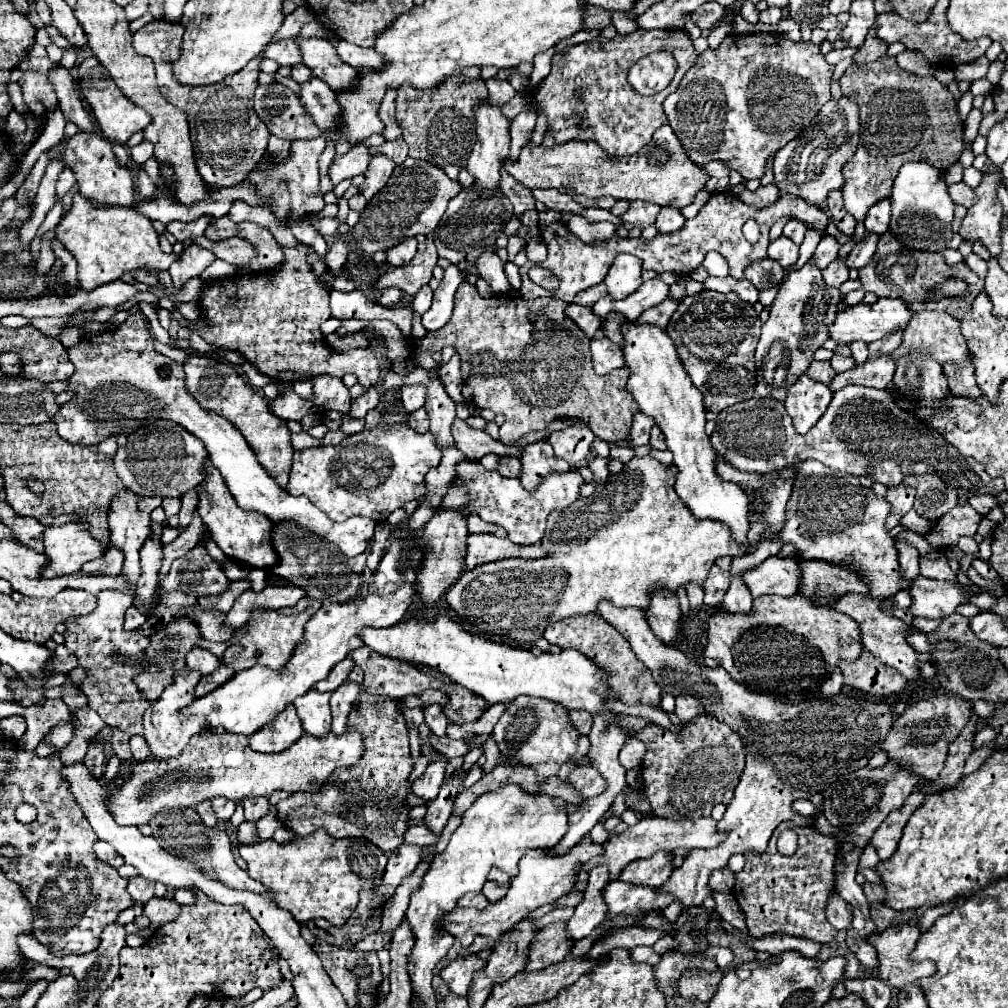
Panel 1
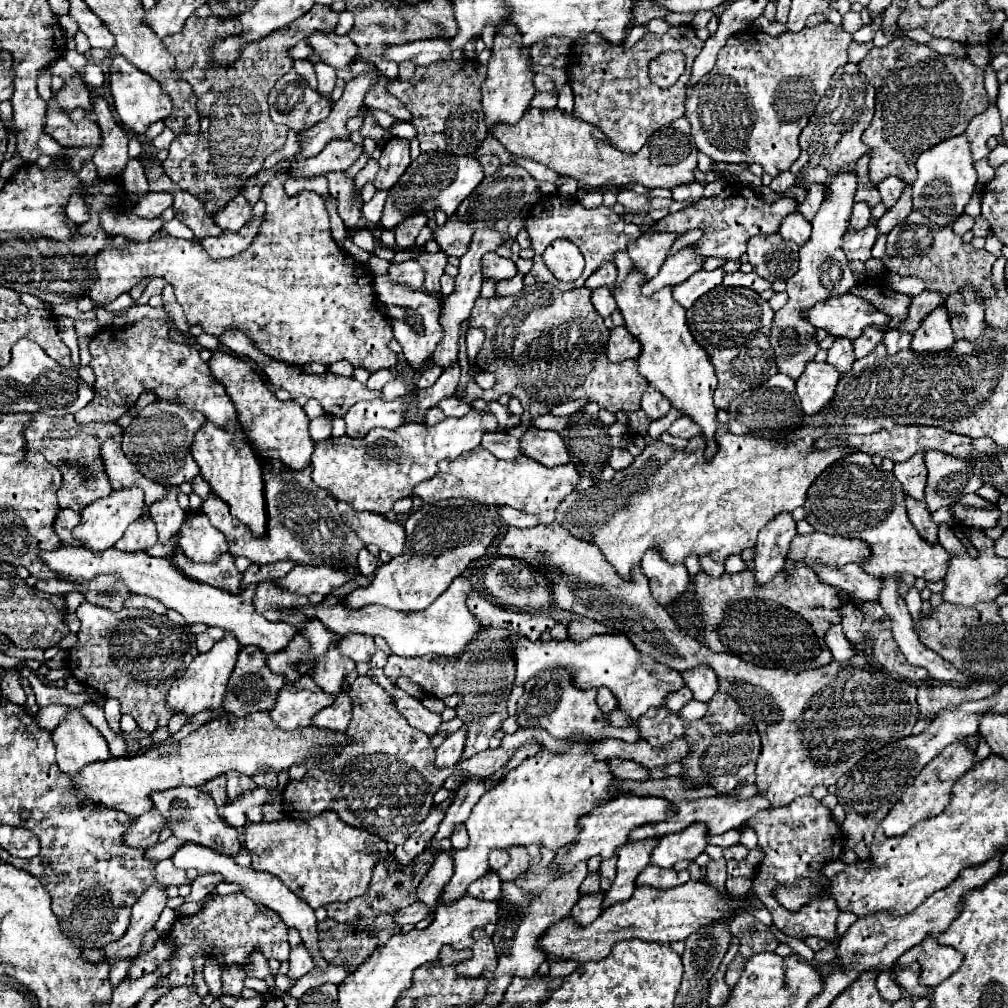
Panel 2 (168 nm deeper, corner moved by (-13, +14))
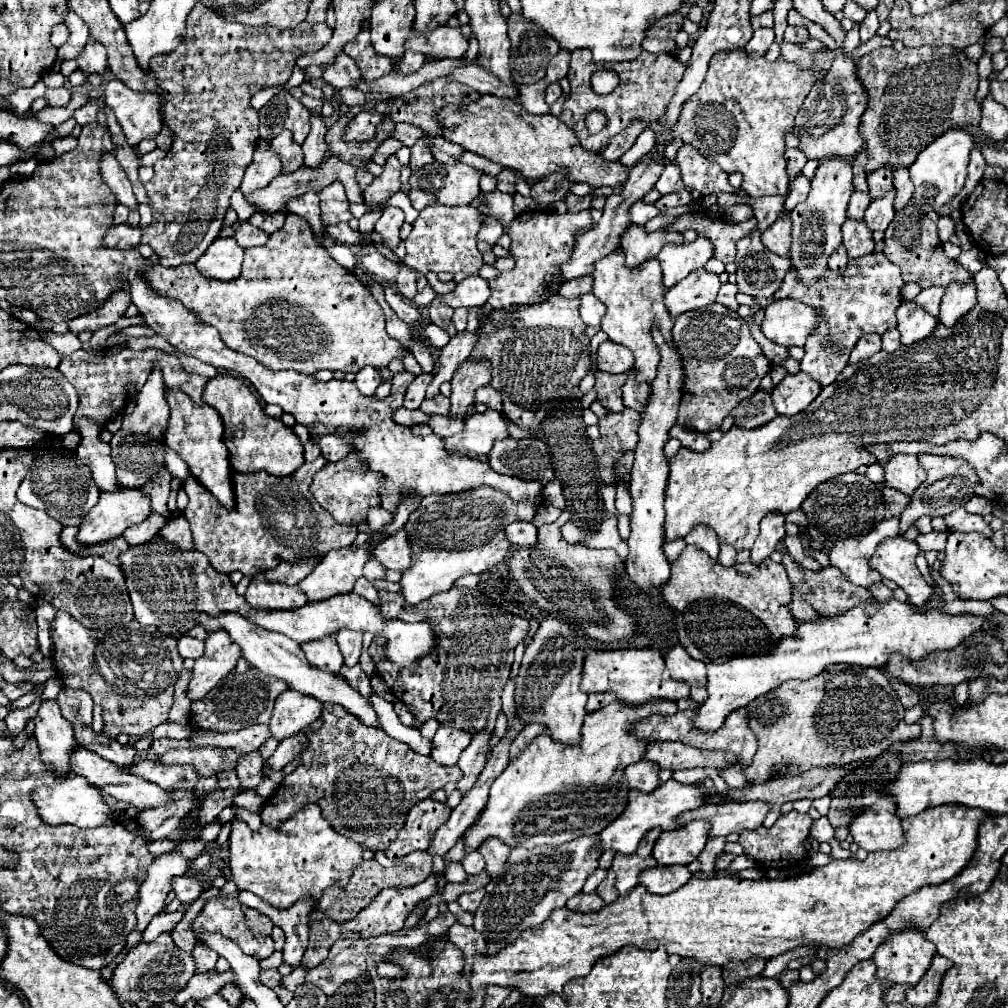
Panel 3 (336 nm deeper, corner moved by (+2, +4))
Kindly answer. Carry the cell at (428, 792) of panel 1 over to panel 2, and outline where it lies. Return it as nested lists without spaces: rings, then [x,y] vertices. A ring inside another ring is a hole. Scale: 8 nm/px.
[[[459,728],[457,732],[449,734],[445,738],[445,742],[437,748],[437,758],[435,758],[435,766],[437,768],[449,768],[455,766],[461,758],[465,746],[465,728]]]

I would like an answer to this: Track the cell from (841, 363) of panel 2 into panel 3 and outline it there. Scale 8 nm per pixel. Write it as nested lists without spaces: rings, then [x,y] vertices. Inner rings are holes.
[[[878,252],[848,260],[844,272],[826,270],[824,278],[820,278],[820,282],[814,282],[812,286],[800,282],[800,278],[796,278],[796,272],[790,268],[774,298],[794,298],[820,310],[822,314],[818,318],[816,330],[808,336],[808,342],[804,344],[804,358],[800,360],[802,372],[810,374],[822,386],[832,384],[846,368],[852,348],[864,334],[884,334],[886,330],[896,326],[896,308],[902,302],[902,286],[904,280],[900,276],[900,268]]]

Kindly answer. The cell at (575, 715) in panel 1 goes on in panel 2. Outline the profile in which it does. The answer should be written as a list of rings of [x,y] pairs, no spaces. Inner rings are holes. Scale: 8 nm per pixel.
[[[599,688],[597,690],[597,706],[603,710],[603,714],[609,714],[617,708],[615,696],[611,692],[607,692],[607,688]]]

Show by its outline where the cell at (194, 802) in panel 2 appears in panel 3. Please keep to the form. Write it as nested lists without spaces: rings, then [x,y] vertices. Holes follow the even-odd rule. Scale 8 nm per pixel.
[[[80,746],[80,750],[76,750],[76,754],[72,754],[72,774],[84,776],[92,786],[102,788],[104,792],[108,792],[116,800],[124,800],[124,802],[134,804],[136,808],[156,808],[156,806],[164,806],[164,804],[172,802],[172,796],[166,794],[158,784],[152,784],[144,778],[138,778],[134,774],[124,772],[120,766],[100,758],[98,754],[92,754],[90,750],[84,750],[84,746]]]

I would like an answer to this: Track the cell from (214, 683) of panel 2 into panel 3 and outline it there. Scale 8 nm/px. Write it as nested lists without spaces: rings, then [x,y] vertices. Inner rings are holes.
[[[214,630],[214,634],[210,634],[206,640],[202,658],[198,658],[194,664],[188,690],[190,700],[206,696],[230,670],[234,670],[240,656],[240,646],[236,646],[236,642],[228,638],[228,632]]]

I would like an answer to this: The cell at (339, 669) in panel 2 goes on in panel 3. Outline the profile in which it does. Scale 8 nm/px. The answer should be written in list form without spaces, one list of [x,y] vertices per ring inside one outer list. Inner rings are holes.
[[[332,634],[332,638],[320,638],[320,642],[304,642],[302,650],[304,650],[306,658],[320,670],[328,670],[328,672],[338,674],[338,670],[344,664],[342,654],[336,646],[334,634]]]

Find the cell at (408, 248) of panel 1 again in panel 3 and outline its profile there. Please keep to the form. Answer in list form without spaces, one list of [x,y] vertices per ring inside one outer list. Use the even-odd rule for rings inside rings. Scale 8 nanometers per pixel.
[[[394,206],[384,208],[380,220],[376,222],[376,232],[384,238],[386,246],[392,250],[398,246],[398,234],[400,234],[402,224],[404,224],[404,212]]]

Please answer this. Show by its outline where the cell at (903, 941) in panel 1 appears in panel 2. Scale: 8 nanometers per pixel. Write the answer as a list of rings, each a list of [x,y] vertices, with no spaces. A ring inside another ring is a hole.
[[[927,936],[927,940],[923,940],[919,946],[907,950],[897,960],[897,966],[907,968],[913,962],[921,964],[921,984],[935,988],[941,980],[949,978],[955,972],[955,968],[961,966],[963,954],[951,946],[939,944],[935,936]]]

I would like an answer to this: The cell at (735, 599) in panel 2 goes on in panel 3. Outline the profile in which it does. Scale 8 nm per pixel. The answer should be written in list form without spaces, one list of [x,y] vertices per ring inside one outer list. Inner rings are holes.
[[[686,546],[660,592],[676,614],[680,644],[692,658],[706,664],[720,664],[738,654],[766,654],[780,642],[780,636],[796,634],[796,620],[788,610],[792,584],[786,568],[770,558],[762,566],[752,566],[748,560],[726,568],[698,546]]]

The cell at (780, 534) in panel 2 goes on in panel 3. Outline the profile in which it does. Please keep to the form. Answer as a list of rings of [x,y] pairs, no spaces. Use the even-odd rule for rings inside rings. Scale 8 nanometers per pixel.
[[[766,514],[760,522],[760,536],[756,538],[750,560],[754,564],[760,564],[764,558],[768,558],[784,534],[784,514]]]

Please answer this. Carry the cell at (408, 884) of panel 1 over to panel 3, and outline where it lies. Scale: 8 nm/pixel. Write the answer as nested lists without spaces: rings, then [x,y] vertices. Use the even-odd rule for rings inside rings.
[[[476,734],[476,736],[472,736],[470,746],[462,752],[462,756],[458,760],[458,766],[464,772],[464,776],[456,784],[456,788],[462,794],[466,794],[474,786],[474,782],[480,776],[482,768],[486,766],[486,756],[490,752],[490,746],[488,746],[490,738],[492,738],[492,734]]]

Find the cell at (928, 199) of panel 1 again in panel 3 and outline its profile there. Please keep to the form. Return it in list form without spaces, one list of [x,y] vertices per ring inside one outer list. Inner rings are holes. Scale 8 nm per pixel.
[[[948,130],[948,134],[942,134],[940,138],[936,138],[936,142],[932,142],[932,146],[924,148],[918,154],[916,162],[910,166],[910,178],[916,186],[912,200],[914,200],[916,208],[920,208],[932,220],[938,220],[936,210],[940,210],[946,202],[950,202],[962,190],[962,186],[966,182],[970,150],[974,148],[974,144],[976,144],[976,140],[972,134],[968,134],[964,130]]]

